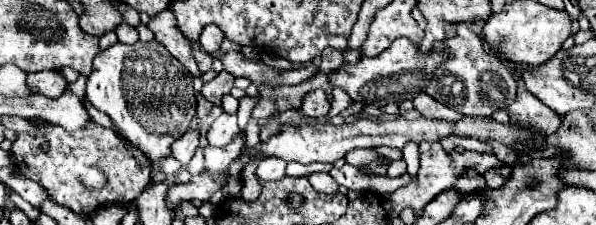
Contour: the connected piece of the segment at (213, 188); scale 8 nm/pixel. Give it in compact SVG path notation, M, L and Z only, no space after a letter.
M228 169L222 173L222 179L220 179L220 183L216 183L216 181L212 181L210 179L210 175L204 171L204 173L200 173L200 175L194 175L192 179L190 179L190 183L186 183L186 185L172 185L170 189L168 189L168 193L166 193L166 199L170 201L170 209L174 209L178 203L182 203L182 201L208 201L224 183L226 183L226 179L228 179Z

